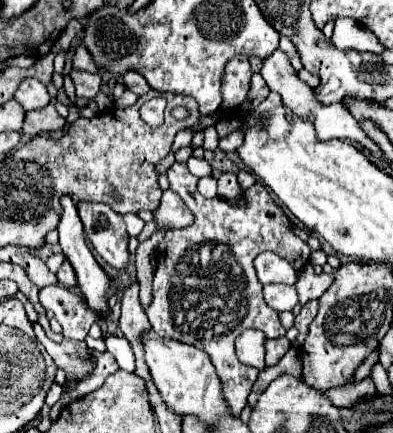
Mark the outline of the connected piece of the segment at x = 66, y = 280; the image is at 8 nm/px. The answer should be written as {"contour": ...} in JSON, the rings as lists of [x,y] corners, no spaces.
{"contour":[[[64,259],[64,263],[62,263],[62,267],[58,269],[56,277],[58,277],[58,283],[60,283],[60,285],[64,285],[64,287],[74,287],[74,285],[76,285],[74,269],[72,269],[72,265],[70,265],[66,259]]]}

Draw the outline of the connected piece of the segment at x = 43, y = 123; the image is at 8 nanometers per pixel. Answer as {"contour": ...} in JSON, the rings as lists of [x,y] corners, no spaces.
{"contour":[[[50,103],[50,105],[42,107],[42,109],[34,109],[34,111],[26,113],[22,133],[26,133],[26,135],[40,135],[44,131],[64,129],[64,123],[66,123],[66,119]]]}

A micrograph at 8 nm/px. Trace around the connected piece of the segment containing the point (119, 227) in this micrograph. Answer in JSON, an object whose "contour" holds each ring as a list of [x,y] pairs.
{"contour":[[[104,203],[78,205],[84,233],[92,241],[98,255],[116,269],[124,269],[128,263],[128,233],[122,215],[114,213]]]}

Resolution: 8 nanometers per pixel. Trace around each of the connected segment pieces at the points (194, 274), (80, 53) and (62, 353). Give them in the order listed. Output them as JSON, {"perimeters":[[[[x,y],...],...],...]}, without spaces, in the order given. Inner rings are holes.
{"perimeters":[[[[174,163],[168,171],[168,181],[170,181],[170,189],[176,191],[184,199],[188,209],[194,213],[196,221],[192,223],[192,227],[166,231],[164,239],[156,247],[158,265],[154,271],[154,299],[146,315],[150,319],[152,329],[156,329],[158,335],[172,337],[176,341],[200,347],[210,357],[216,369],[216,375],[220,377],[220,383],[222,383],[222,397],[226,399],[230,413],[238,417],[240,411],[246,407],[246,397],[258,377],[258,369],[248,367],[238,361],[234,353],[234,339],[244,329],[250,329],[250,327],[264,331],[266,337],[284,337],[286,335],[286,329],[280,325],[278,313],[272,311],[262,299],[262,283],[258,281],[254,273],[252,261],[262,251],[272,251],[284,257],[296,271],[302,271],[310,261],[310,247],[306,241],[302,241],[292,231],[290,219],[274,203],[274,199],[270,197],[270,193],[266,191],[266,187],[260,181],[256,181],[256,185],[244,191],[244,201],[240,203],[228,203],[220,197],[214,197],[214,199],[202,197],[196,189],[198,177],[188,171],[186,163]]],[[[80,45],[80,47],[76,49],[72,67],[74,67],[74,69],[80,69],[80,71],[88,71],[88,73],[98,73],[98,65],[94,63],[92,55],[86,51],[84,45]]],[[[34,323],[33,329],[38,341],[46,347],[48,355],[54,359],[56,367],[66,373],[68,385],[76,385],[90,375],[95,367],[95,361],[85,341],[64,339],[62,343],[54,343],[47,337],[39,323]]]]}

